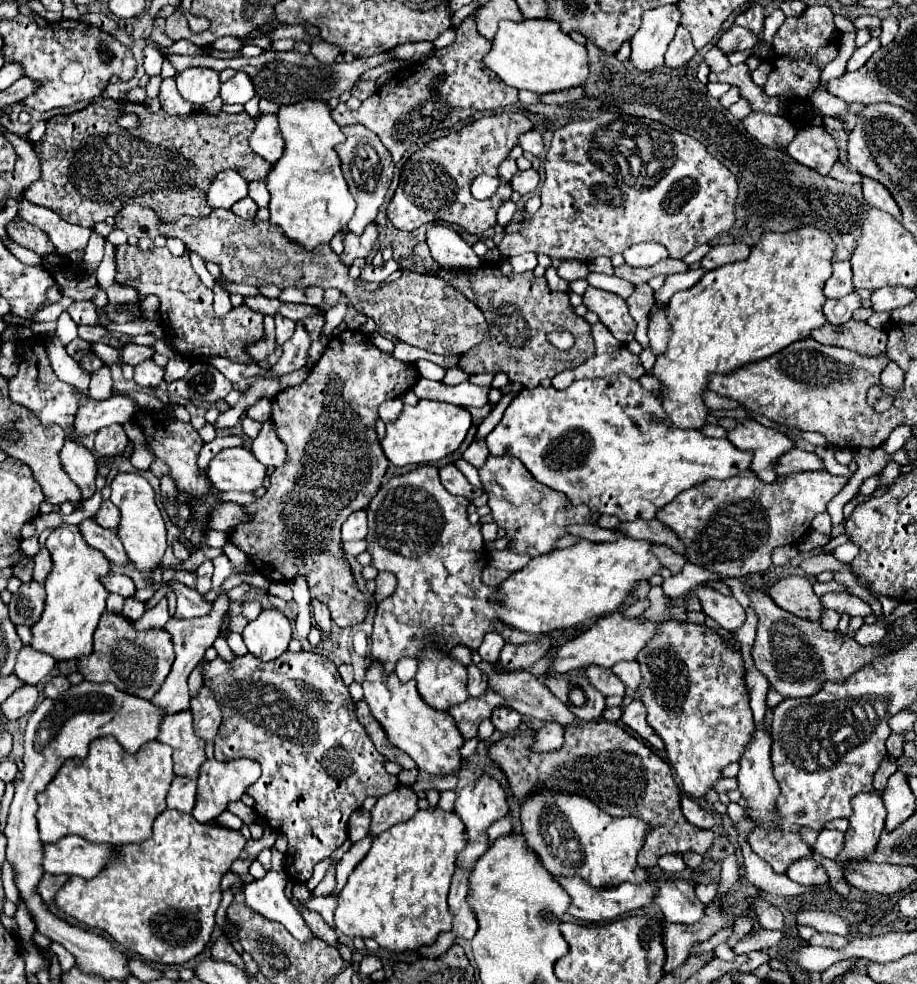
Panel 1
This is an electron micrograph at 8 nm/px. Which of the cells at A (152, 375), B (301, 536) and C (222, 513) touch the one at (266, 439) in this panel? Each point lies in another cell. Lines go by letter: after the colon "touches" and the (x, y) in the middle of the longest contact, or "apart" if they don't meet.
A: apart
B: touches (280, 442)
C: apart

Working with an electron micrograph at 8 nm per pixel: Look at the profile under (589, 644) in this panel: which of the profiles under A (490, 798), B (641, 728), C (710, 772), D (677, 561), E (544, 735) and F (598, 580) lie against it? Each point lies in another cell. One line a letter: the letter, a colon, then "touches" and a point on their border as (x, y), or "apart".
A: apart
B: apart
C: touches (648, 641)
D: apart
E: apart
F: touches (607, 614)

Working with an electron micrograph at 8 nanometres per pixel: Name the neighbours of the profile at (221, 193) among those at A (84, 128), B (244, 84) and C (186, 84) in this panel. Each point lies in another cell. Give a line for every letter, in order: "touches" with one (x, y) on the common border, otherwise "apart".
A: touches (215, 176)
B: apart
C: apart

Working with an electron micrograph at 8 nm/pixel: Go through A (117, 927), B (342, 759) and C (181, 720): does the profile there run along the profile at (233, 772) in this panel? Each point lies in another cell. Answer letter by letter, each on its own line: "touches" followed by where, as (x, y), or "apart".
A: touches (200, 821)
B: touches (247, 759)
C: touches (199, 768)

